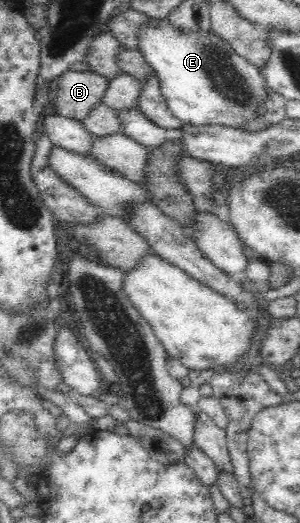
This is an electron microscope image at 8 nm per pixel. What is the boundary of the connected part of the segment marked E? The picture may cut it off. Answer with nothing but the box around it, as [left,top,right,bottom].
[139,20,268,128]

